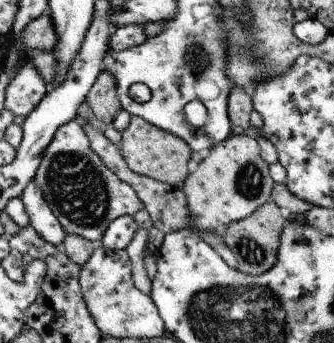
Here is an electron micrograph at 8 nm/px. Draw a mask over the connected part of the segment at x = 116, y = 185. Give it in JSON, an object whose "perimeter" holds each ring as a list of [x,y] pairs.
{"perimeter":[[[70,120],[56,128],[48,148],[42,154],[34,176],[42,194],[68,234],[100,241],[113,220],[119,216],[134,216],[144,204],[130,184],[122,182],[90,146],[90,140],[78,120]]]}

